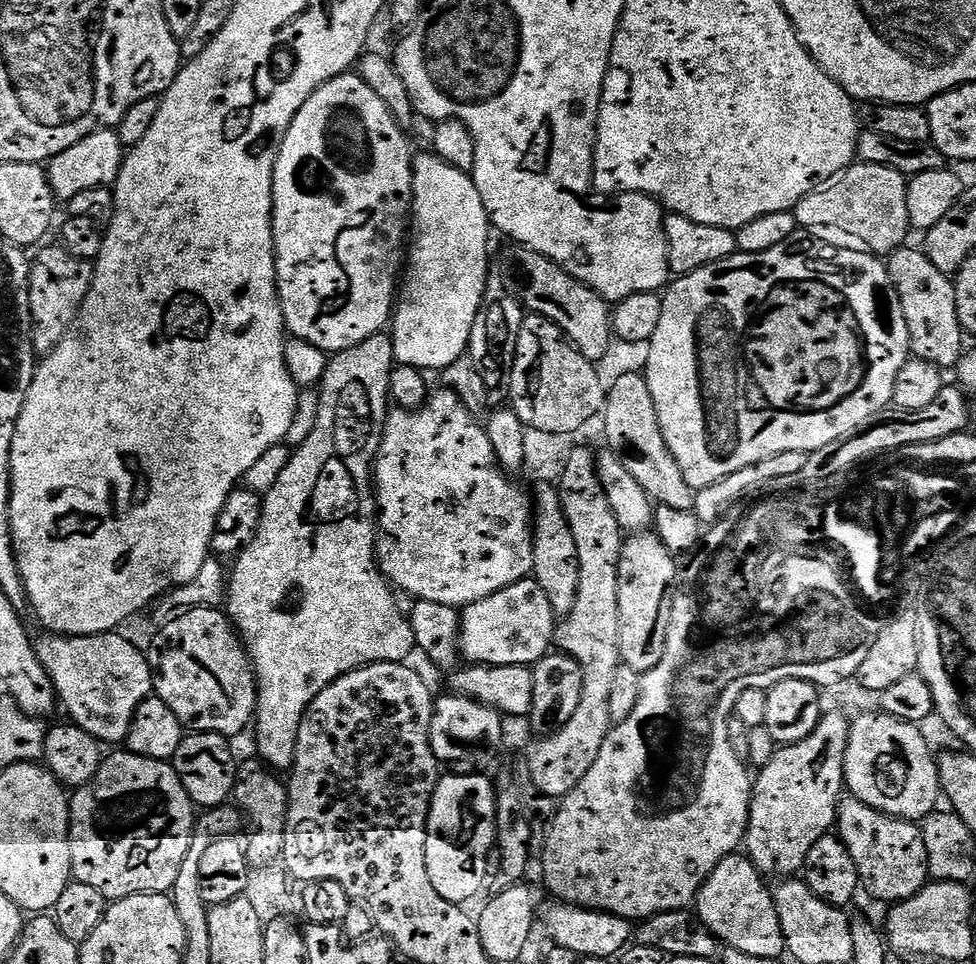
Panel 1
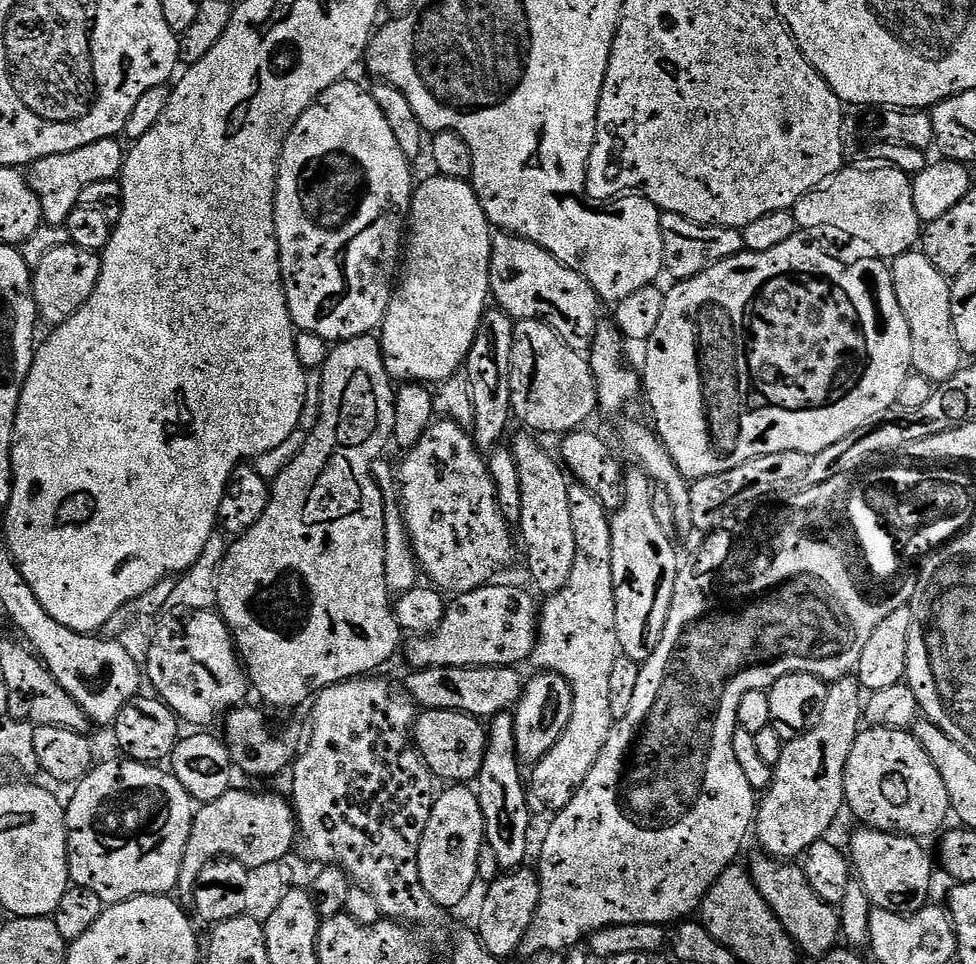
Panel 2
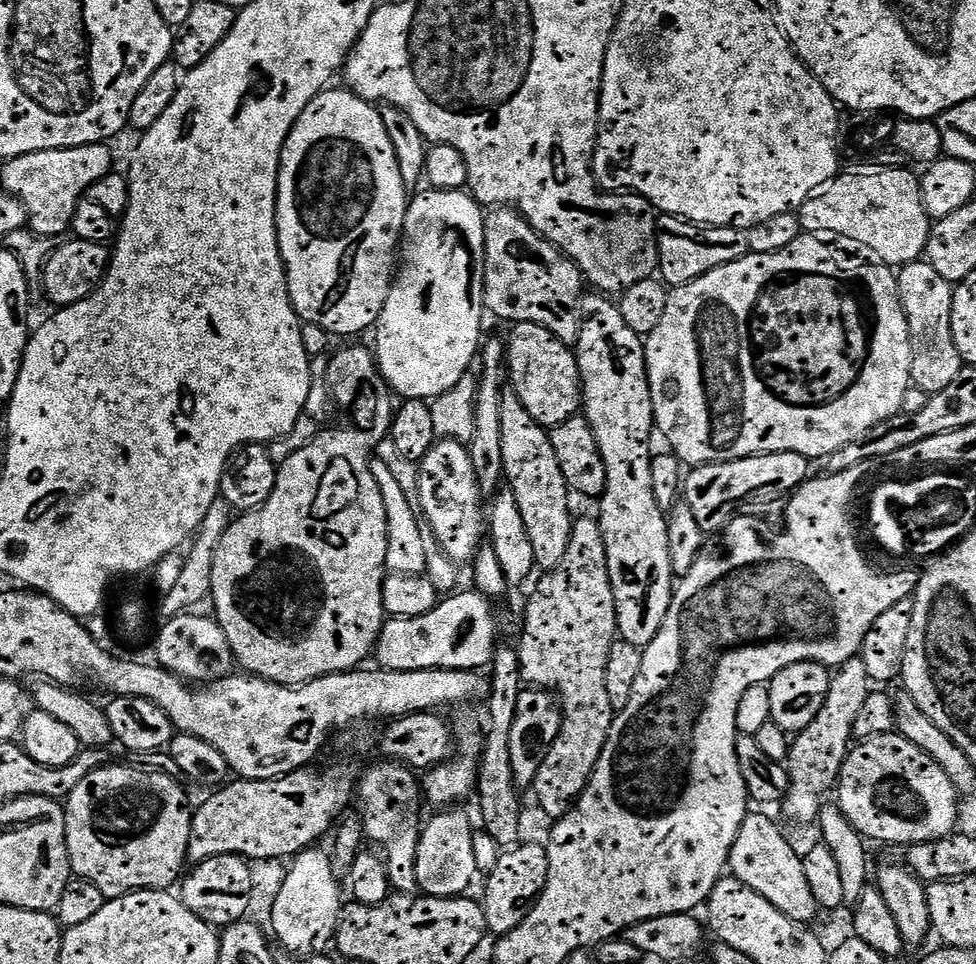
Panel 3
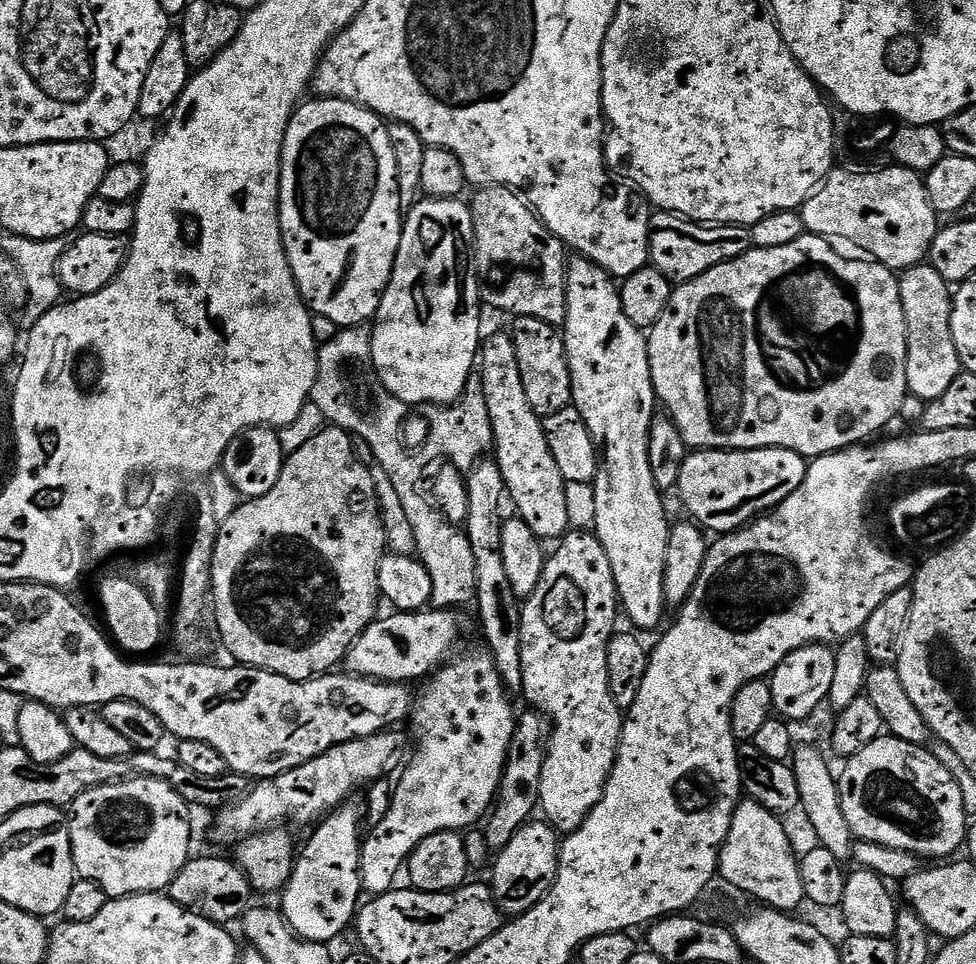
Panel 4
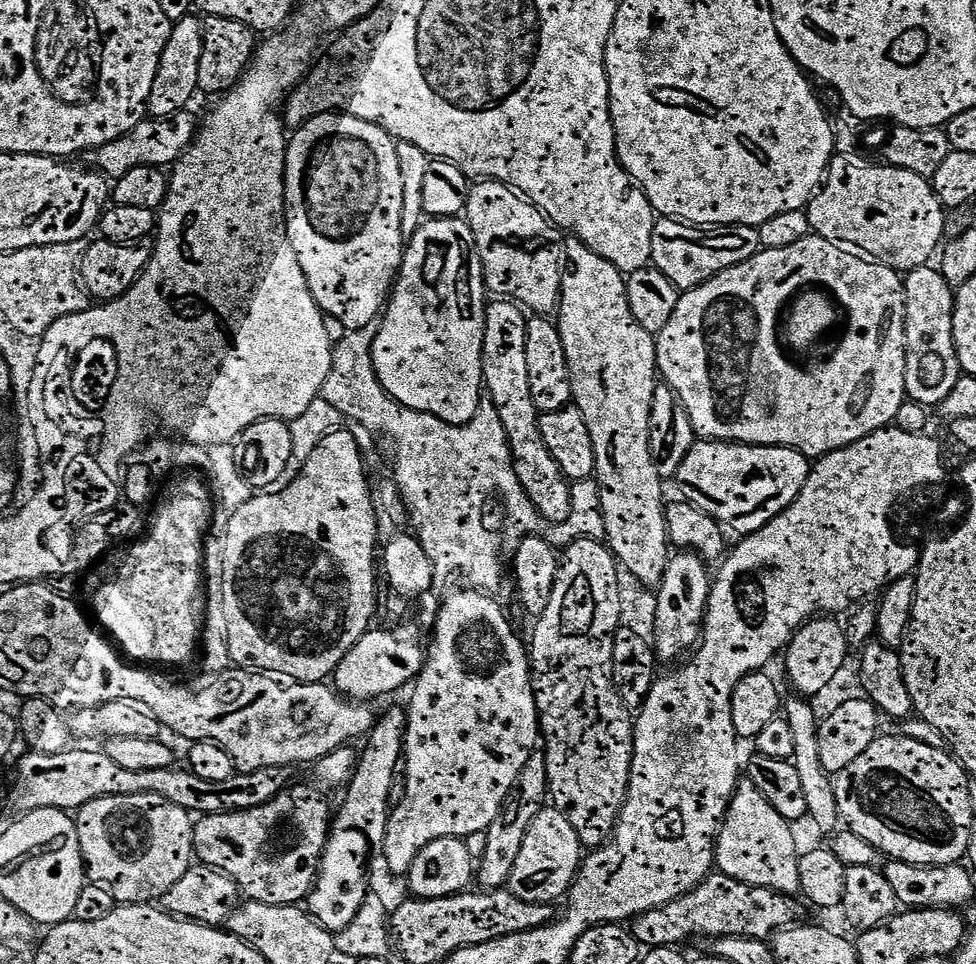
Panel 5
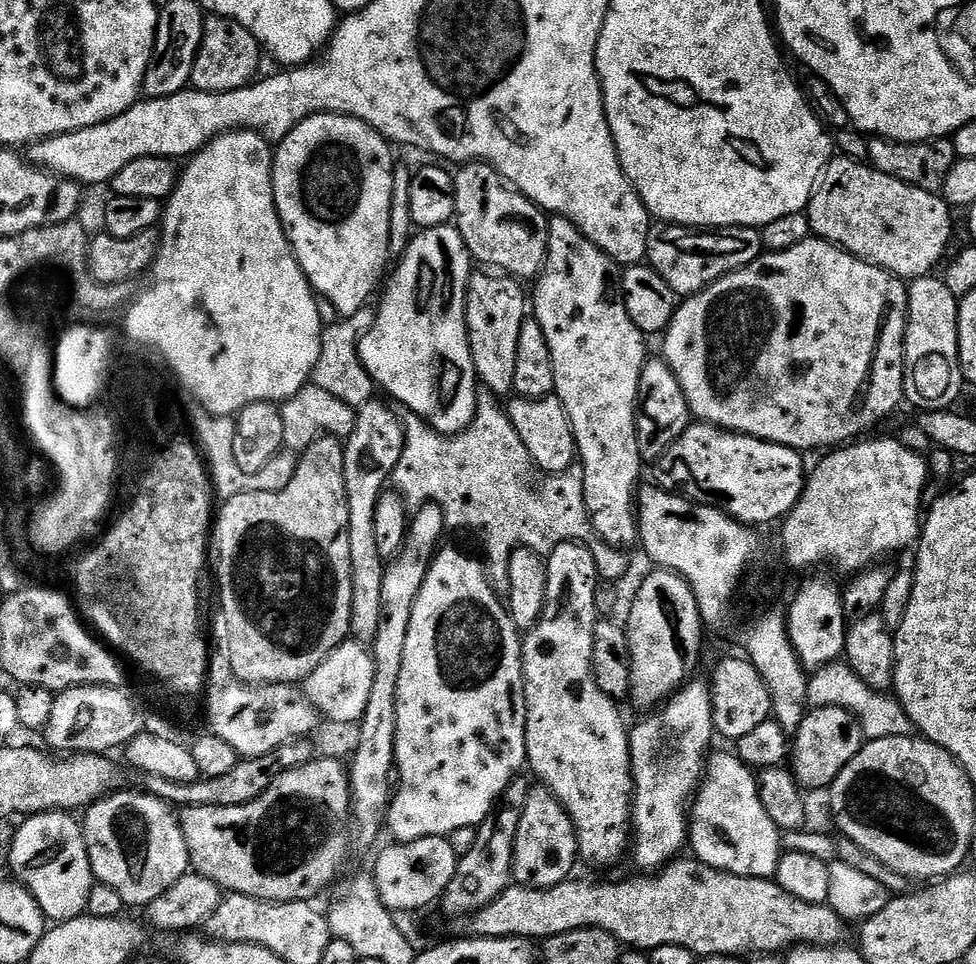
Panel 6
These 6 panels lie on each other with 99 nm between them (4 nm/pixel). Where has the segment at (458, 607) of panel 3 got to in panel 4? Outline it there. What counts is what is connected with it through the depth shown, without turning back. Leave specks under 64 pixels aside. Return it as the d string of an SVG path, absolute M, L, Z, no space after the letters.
M397 611L393 615L385 620L373 620L365 632L352 643L352 649L342 661L343 667L348 667L345 669L351 675L404 684L408 680L418 679L419 676L427 677L453 655L452 647L460 636L460 620L455 611Z

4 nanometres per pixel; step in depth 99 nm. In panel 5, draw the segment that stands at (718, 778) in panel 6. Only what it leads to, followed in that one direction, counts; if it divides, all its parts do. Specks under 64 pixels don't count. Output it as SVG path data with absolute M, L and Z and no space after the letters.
M744 778L737 783L732 799L728 801L725 813L716 834L714 845L714 864L723 875L734 878L755 888L768 888L771 892L783 892L795 897L800 892L798 878L798 851L796 840L792 837L793 825L762 798L752 781Z

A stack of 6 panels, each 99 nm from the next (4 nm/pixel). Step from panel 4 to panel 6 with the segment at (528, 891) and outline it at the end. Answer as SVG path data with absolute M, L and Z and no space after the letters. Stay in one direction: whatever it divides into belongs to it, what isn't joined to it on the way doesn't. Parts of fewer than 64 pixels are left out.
M547 791L529 795L524 805L520 821L516 827L516 841L512 847L512 879L521 888L553 888L555 884L563 884L573 875L572 867L576 864L576 830L566 809L560 805L559 800Z

